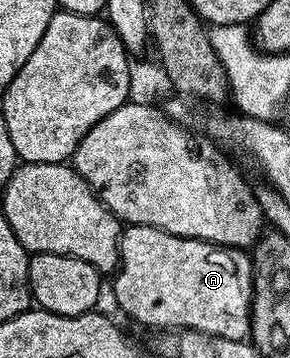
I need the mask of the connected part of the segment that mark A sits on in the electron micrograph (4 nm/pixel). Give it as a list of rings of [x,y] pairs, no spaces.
[[[128,225],[119,235],[119,268],[113,275],[113,281],[116,304],[133,321],[140,322],[143,326],[152,326],[155,332],[196,330],[238,342],[250,335],[253,262],[244,251],[173,236],[161,228]]]

